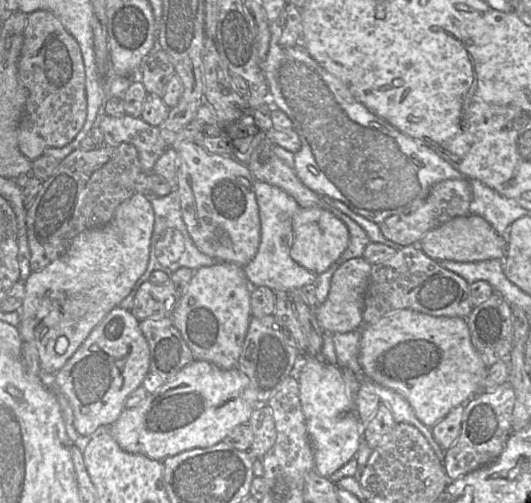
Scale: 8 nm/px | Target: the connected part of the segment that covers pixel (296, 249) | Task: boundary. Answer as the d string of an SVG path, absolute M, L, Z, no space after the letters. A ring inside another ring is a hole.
M317 207L299 208L294 214L291 257L315 275L322 274L336 263L348 244L349 230L347 226L328 210Z

